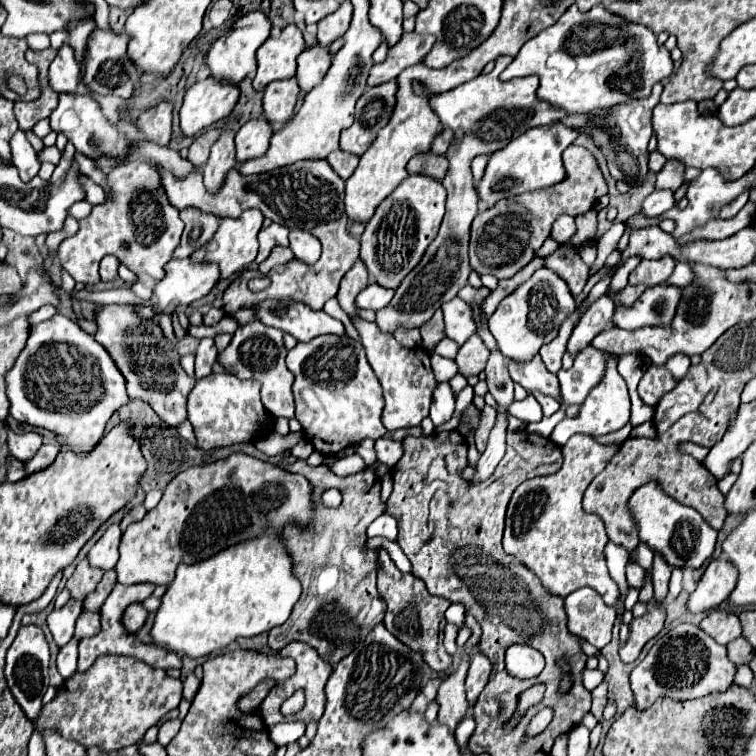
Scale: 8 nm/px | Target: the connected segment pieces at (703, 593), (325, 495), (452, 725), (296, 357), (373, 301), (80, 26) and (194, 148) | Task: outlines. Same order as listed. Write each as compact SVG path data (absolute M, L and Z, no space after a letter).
M721 559L709 561L701 579L697 581L695 591L687 599L687 611L701 613L717 607L733 591L735 579L737 579L737 571L729 561L721 561Z
M331 488L324 491L321 495L322 504L329 508L336 508L342 502L342 494L336 488Z
M465 657L463 663L459 665L459 669L439 685L439 693L437 693L439 717L437 717L437 721L441 725L447 725L451 731L457 729L457 725L461 723L461 719L467 715L467 709L469 709L469 701L467 701L465 687L463 687L467 667L469 667L469 661Z
M319 335L289 349L287 367L295 375L295 417L301 421L305 437L323 455L335 455L363 439L379 439L387 433L381 421L381 387L359 341L339 335Z
M371 283L371 285L367 285L367 287L357 295L355 303L357 303L357 307L377 311L377 309L383 309L383 307L391 301L393 293L395 293L393 289L379 287L379 283Z
M85 19L83 23L71 23L71 27L69 27L69 45L75 47L75 57L79 59L79 63L83 61L83 53L87 47L87 35L93 29L95 29L93 19Z
M209 129L209 131L205 131L205 133L201 133L195 141L193 141L193 145L189 147L189 161L191 163L195 163L197 167L201 167L201 165L205 165L207 163L207 159L209 159L209 151L211 151L211 145L217 141L217 137L223 133L223 129Z

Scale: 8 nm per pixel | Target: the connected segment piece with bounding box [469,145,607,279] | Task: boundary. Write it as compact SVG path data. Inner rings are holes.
M569 145L563 151L563 163L567 175L555 187L515 195L515 199L503 199L495 203L495 207L475 217L471 225L469 259L471 267L479 275L491 273L497 279L513 277L521 267L525 267L535 257L535 251L551 235L551 225L559 215L567 213L575 217L587 213L603 195L607 195L607 183L591 151L587 151L581 145Z

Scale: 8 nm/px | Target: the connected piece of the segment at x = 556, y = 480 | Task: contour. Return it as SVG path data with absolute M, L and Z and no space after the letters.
M577 433L563 447L563 467L553 475L527 479L519 485L509 501L505 518L503 549L527 565L543 583L543 587L559 597L581 587L593 587L603 595L607 605L613 605L619 589L611 579L603 547L607 533L597 515L585 513L581 507L587 485L607 467L621 443L601 445L595 437Z

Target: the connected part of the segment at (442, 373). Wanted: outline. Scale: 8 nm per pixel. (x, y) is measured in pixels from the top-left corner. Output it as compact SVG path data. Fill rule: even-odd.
M431 355L431 367L433 367L435 379L439 379L439 381L449 381L457 375L455 359L445 359L441 355Z

